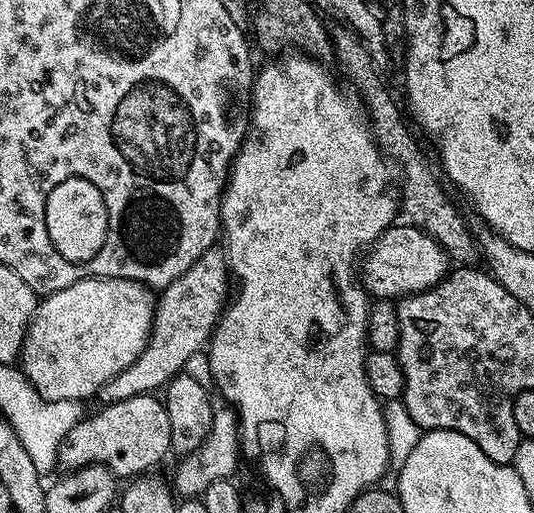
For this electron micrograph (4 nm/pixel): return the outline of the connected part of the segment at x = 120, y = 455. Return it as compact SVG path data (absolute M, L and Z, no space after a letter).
M143 395L103 404L99 413L83 416L64 435L58 448L58 465L63 470L84 465L106 465L115 478L133 479L145 474L165 453L171 452L168 411L157 396Z

